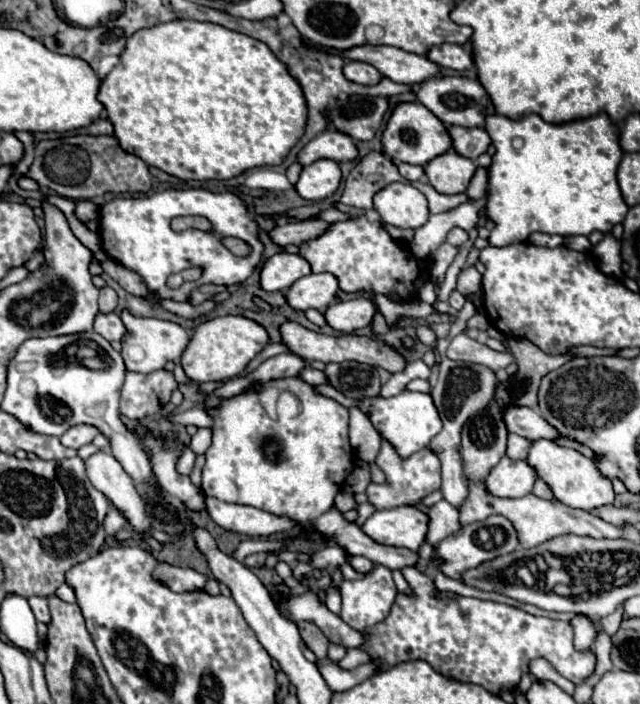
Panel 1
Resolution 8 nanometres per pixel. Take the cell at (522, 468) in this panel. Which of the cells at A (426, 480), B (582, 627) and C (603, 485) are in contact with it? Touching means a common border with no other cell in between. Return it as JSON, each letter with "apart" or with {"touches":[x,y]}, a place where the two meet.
{"A":"apart","B":"apart","C":{"touches":[533,467]}}

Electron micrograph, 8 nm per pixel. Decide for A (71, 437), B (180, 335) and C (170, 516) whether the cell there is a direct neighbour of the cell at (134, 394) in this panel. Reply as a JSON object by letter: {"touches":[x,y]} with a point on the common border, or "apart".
{"A":"apart","B":{"touches":[144,373]},"C":{"touches":[120,393]}}

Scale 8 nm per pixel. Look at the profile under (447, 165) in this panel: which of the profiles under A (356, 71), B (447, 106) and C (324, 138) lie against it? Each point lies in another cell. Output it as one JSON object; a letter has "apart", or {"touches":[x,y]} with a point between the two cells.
{"A":"apart","B":"apart","C":"apart"}

